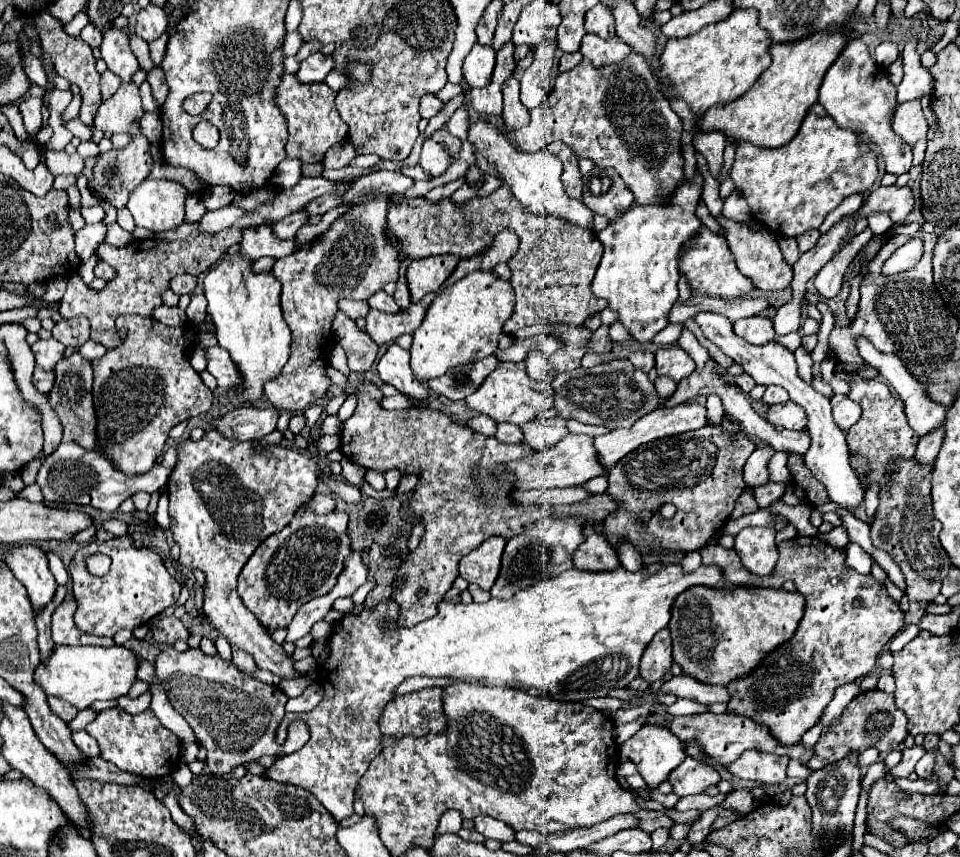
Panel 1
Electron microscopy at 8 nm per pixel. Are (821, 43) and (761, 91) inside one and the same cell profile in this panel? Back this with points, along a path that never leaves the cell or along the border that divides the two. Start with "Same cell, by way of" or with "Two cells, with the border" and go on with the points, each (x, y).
Same cell, by way of (772, 84)

